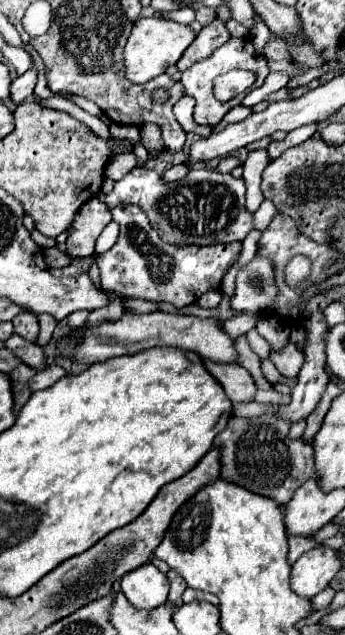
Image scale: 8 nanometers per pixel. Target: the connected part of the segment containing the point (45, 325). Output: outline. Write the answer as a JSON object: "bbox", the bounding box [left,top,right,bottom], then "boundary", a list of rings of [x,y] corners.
{"bbox":[38,314,56,346],"boundary":[[[40,314],[38,320],[40,320],[38,344],[40,344],[40,346],[46,346],[46,344],[52,340],[52,332],[54,332],[54,328],[56,328],[56,320],[52,320],[52,316],[48,316],[48,314]]]}

